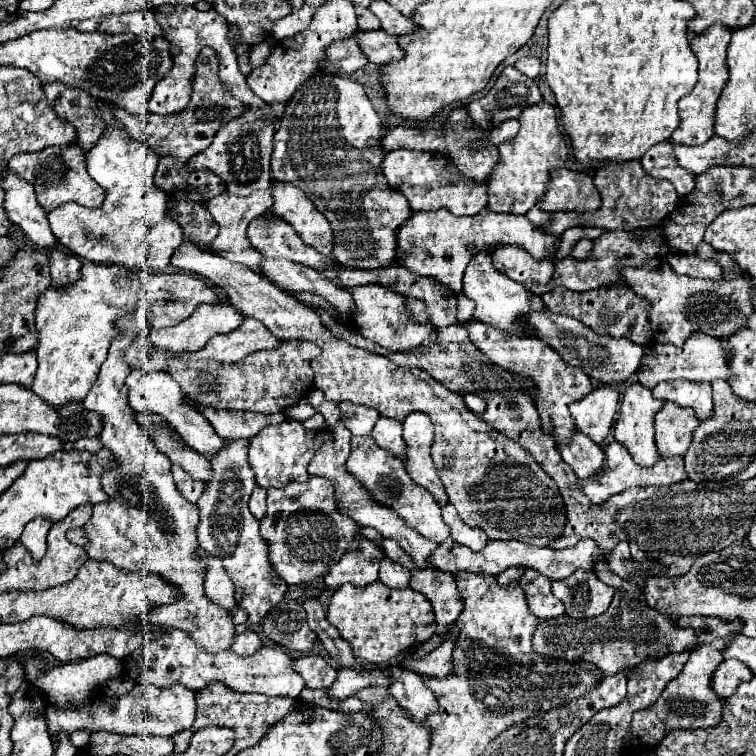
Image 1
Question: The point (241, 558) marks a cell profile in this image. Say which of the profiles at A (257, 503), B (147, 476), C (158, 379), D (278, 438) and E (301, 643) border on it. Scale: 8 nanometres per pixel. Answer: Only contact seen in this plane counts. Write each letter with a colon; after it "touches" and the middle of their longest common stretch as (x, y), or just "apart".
A: touches (248, 505)
B: touches (197, 525)
C: touches (217, 451)
D: touches (249, 463)
E: touches (273, 607)

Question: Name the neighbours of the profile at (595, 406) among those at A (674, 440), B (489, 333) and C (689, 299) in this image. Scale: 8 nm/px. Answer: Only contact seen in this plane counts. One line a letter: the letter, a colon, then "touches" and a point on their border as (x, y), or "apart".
A: apart
B: touches (572, 403)
C: apart

